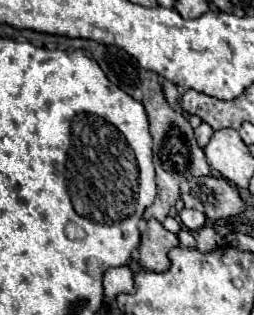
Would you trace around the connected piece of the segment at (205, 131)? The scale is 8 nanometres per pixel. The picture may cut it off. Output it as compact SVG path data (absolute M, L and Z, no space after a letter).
M200 124L196 130L194 130L194 136L196 136L196 142L200 148L204 148L212 136L212 128L208 124Z

